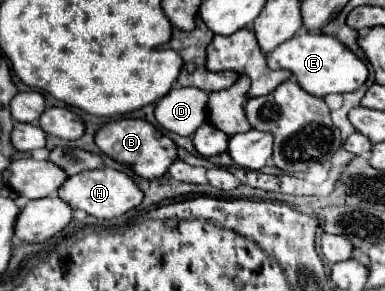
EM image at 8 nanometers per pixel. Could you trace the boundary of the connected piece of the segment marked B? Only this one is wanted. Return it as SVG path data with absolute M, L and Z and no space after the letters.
M121 118L121 120L107 122L95 134L95 144L103 154L107 154L119 164L129 166L139 178L145 178L145 180L161 178L177 158L177 146L171 142L171 138L167 138L161 130L151 126L149 122L137 120L137 118Z

